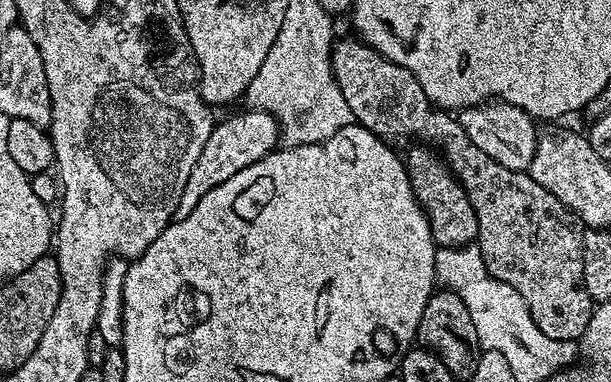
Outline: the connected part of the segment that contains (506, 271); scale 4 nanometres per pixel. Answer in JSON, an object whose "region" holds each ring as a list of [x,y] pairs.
{"region":[[[344,37],[332,47],[332,70],[336,76],[338,87],[342,87],[342,95],[350,106],[355,124],[366,127],[378,139],[387,141],[389,145],[399,146],[399,141],[427,143],[437,150],[448,163],[453,177],[464,186],[466,195],[474,207],[474,215],[478,215],[478,235],[476,241],[480,254],[494,279],[502,283],[510,283],[522,299],[526,299],[526,307],[538,323],[538,331],[550,335],[550,339],[579,342],[588,329],[592,318],[594,302],[586,291],[582,279],[582,228],[576,214],[571,213],[558,198],[550,195],[542,183],[534,183],[527,171],[502,167],[502,163],[494,163],[486,151],[474,147],[470,143],[470,135],[462,131],[459,120],[440,109],[428,109],[428,97],[421,78],[415,77],[406,67],[394,63],[374,51],[362,40]]]}

